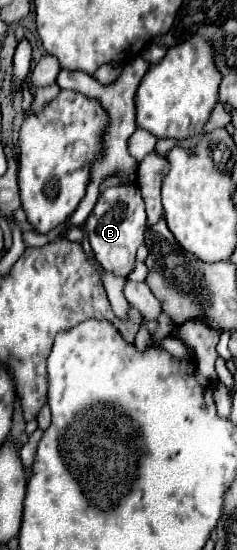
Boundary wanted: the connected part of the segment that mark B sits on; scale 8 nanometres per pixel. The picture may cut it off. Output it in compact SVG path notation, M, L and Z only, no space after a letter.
M112 185L106 187L92 213L84 221L84 229L88 233L90 245L98 257L98 261L104 265L104 269L126 277L136 261L136 251L144 243L144 229L146 229L146 211L144 211L144 199L138 185Z

